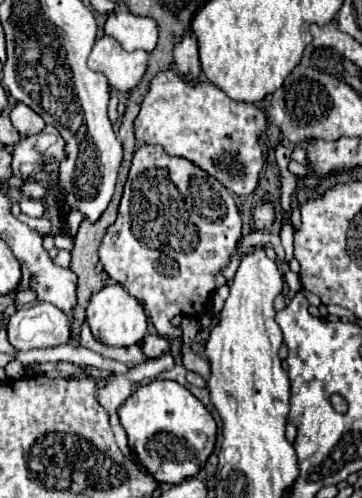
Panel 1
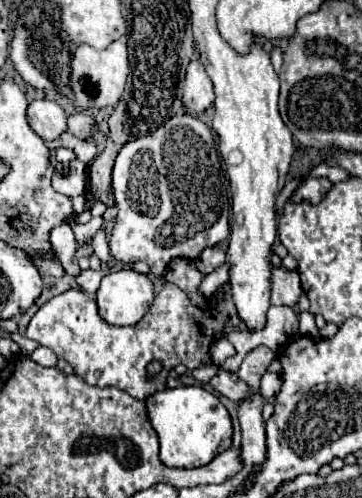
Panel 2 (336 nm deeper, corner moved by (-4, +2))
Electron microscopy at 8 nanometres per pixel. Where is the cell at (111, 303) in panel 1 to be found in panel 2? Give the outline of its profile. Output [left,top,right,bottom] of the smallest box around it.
[97,269,153,327]

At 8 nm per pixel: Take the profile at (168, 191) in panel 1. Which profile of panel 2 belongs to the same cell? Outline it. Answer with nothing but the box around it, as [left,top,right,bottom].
[109,115,229,277]

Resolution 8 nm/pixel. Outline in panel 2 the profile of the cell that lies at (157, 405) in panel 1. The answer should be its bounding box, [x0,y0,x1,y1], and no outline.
[145,387,231,469]

